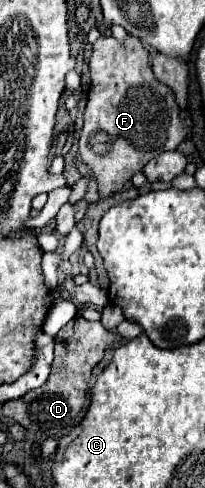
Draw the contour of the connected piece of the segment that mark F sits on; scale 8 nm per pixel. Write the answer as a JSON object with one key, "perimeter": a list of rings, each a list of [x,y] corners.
{"perimeter":[[[128,35],[124,41],[100,37],[89,60],[90,87],[84,113],[84,127],[78,141],[82,161],[94,171],[100,197],[120,191],[142,167],[164,151],[174,151],[186,137],[174,93],[156,81],[148,51],[142,41]]]}

